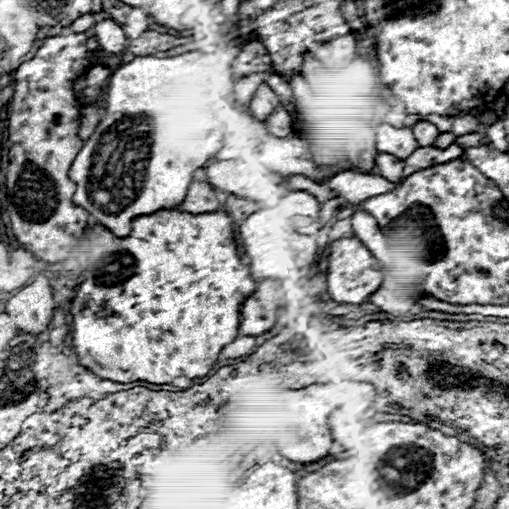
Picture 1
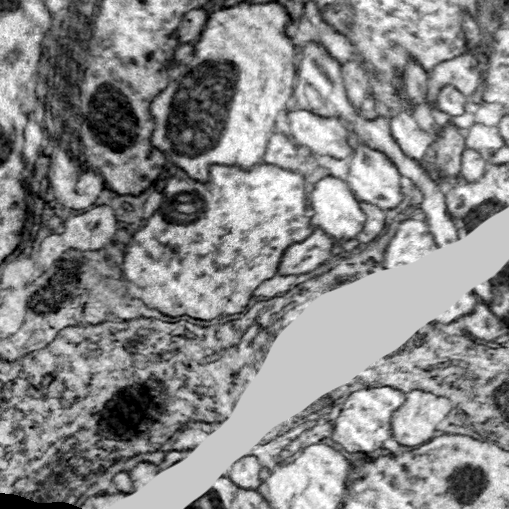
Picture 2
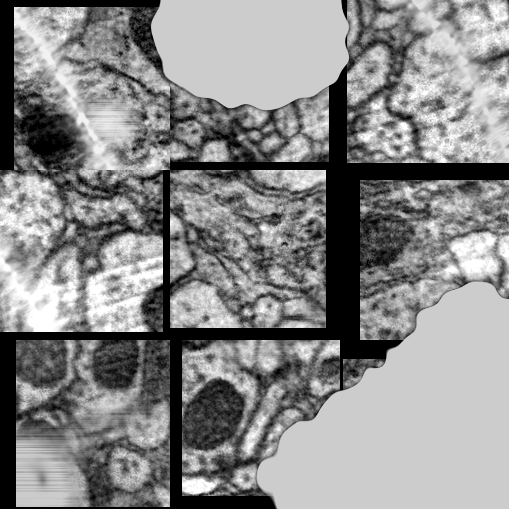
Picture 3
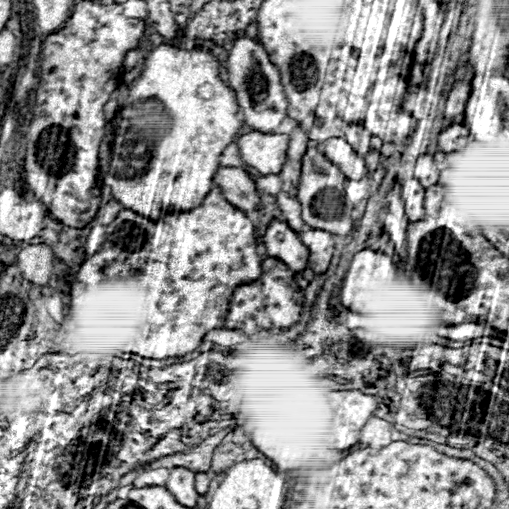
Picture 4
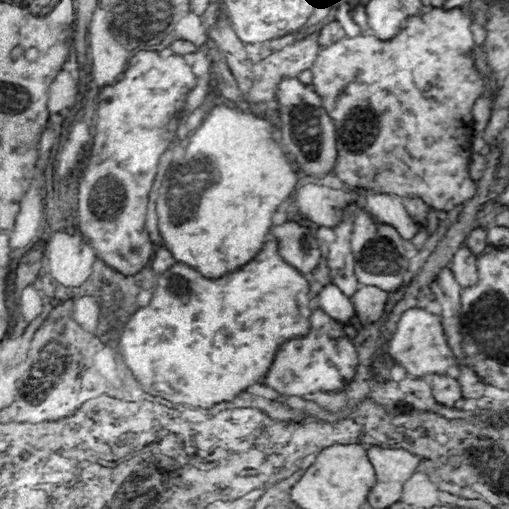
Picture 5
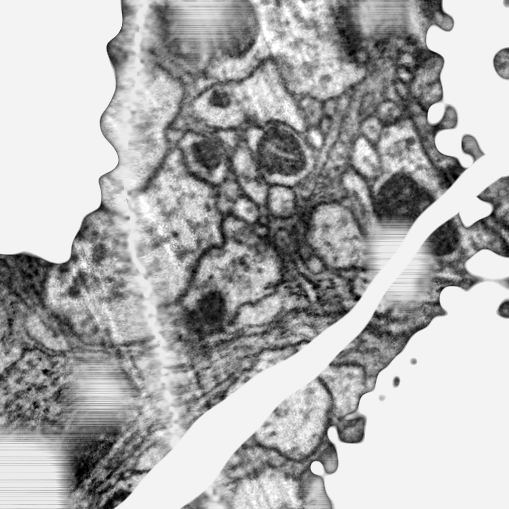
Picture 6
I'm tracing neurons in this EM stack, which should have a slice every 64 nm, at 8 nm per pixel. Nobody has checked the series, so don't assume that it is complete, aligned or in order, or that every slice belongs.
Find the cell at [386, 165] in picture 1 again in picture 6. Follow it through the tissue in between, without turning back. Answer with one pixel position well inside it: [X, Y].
[365, 161]

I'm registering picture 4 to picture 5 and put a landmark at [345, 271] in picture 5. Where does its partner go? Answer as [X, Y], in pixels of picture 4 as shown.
[294, 215]

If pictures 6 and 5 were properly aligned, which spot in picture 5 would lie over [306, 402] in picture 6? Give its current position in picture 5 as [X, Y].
[348, 481]

